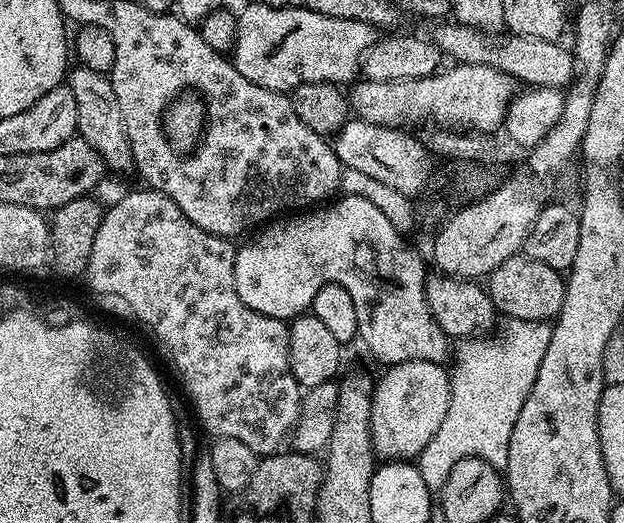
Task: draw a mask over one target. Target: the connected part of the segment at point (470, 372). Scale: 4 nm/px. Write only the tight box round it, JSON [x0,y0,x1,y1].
[415,319,553,492]

